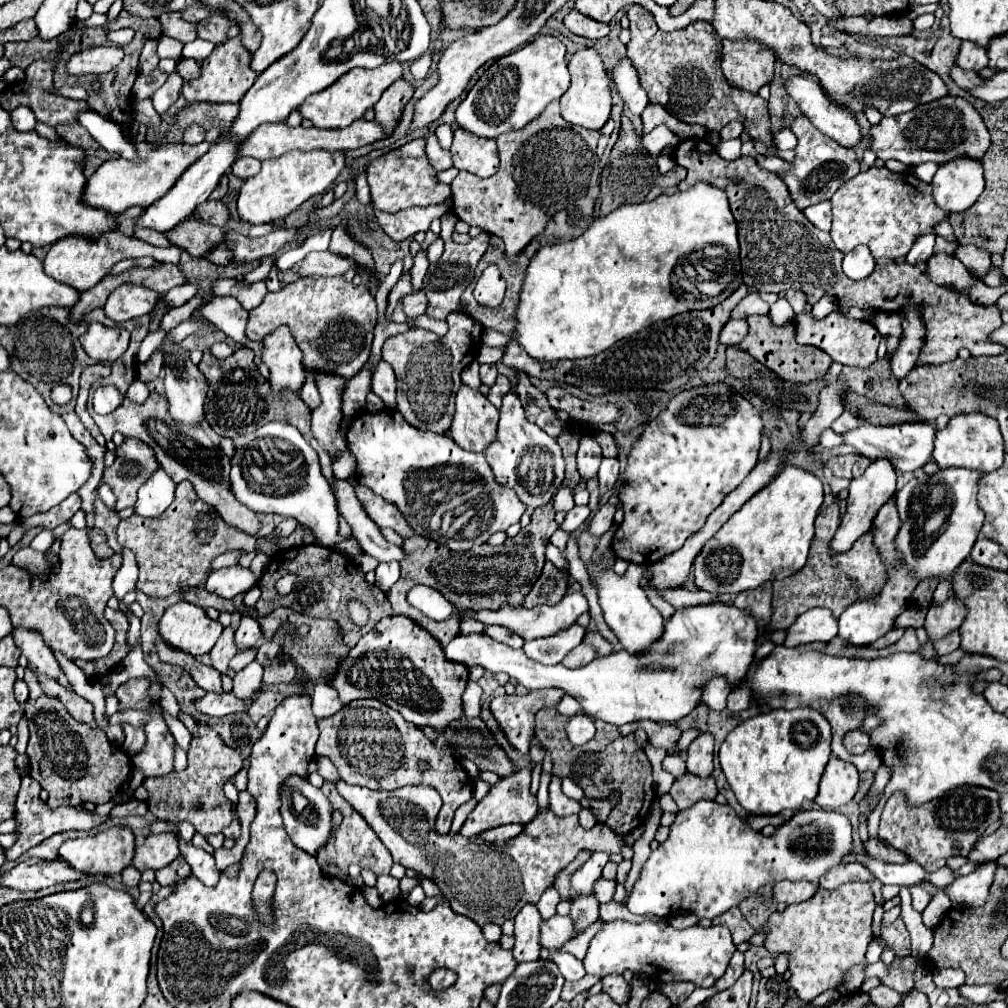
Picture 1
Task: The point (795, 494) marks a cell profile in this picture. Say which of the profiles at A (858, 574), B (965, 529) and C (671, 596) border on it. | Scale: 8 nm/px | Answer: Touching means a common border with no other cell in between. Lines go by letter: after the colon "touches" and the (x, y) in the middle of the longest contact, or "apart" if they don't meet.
A: touches (808, 550)
B: apart
C: touches (706, 591)

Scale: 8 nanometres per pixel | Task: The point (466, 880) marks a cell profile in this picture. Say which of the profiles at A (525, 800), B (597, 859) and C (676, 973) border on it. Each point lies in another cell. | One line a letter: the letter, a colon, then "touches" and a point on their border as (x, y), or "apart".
A: touches (532, 819)
B: touches (602, 850)
C: apart

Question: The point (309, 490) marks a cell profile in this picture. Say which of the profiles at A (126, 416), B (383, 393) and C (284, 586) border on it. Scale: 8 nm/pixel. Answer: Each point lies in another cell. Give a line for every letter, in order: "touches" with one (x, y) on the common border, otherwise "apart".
A: touches (233, 493)
B: apart
C: apart

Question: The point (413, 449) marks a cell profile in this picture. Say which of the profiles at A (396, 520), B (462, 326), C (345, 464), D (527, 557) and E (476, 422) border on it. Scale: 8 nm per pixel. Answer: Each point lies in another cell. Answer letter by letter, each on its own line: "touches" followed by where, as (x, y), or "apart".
A: touches (391, 503)
B: touches (417, 427)
C: touches (354, 460)
D: touches (446, 545)
E: touches (461, 446)

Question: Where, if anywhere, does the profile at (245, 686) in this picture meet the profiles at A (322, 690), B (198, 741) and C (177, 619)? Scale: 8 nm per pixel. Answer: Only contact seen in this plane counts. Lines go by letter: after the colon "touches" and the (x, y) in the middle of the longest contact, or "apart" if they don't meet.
A: apart
B: apart
C: apart

